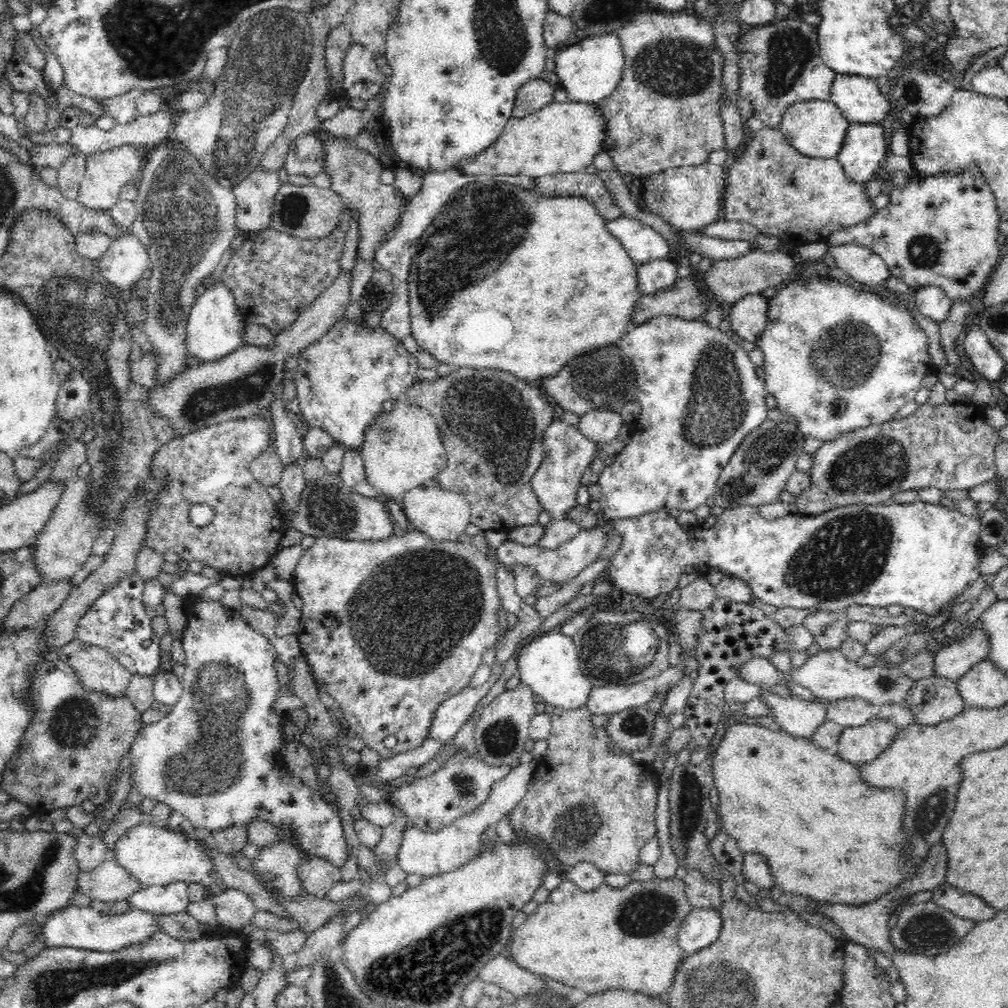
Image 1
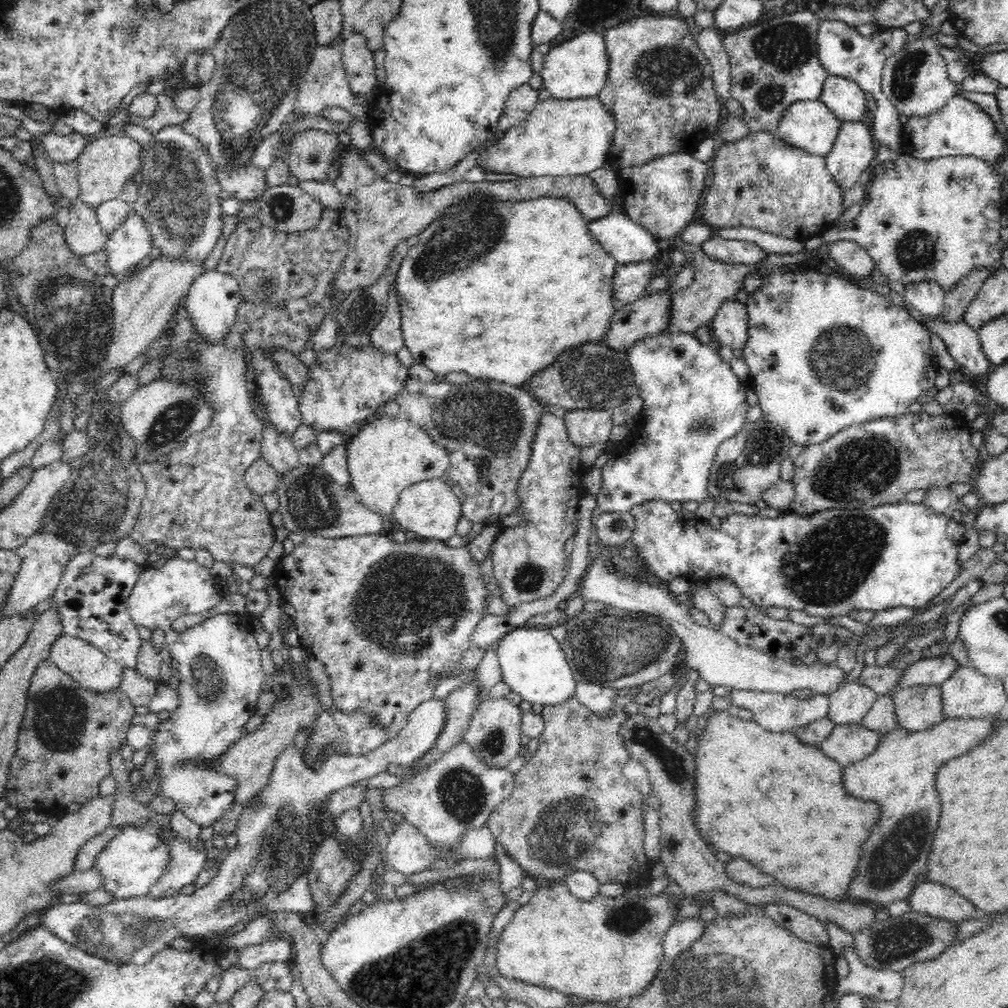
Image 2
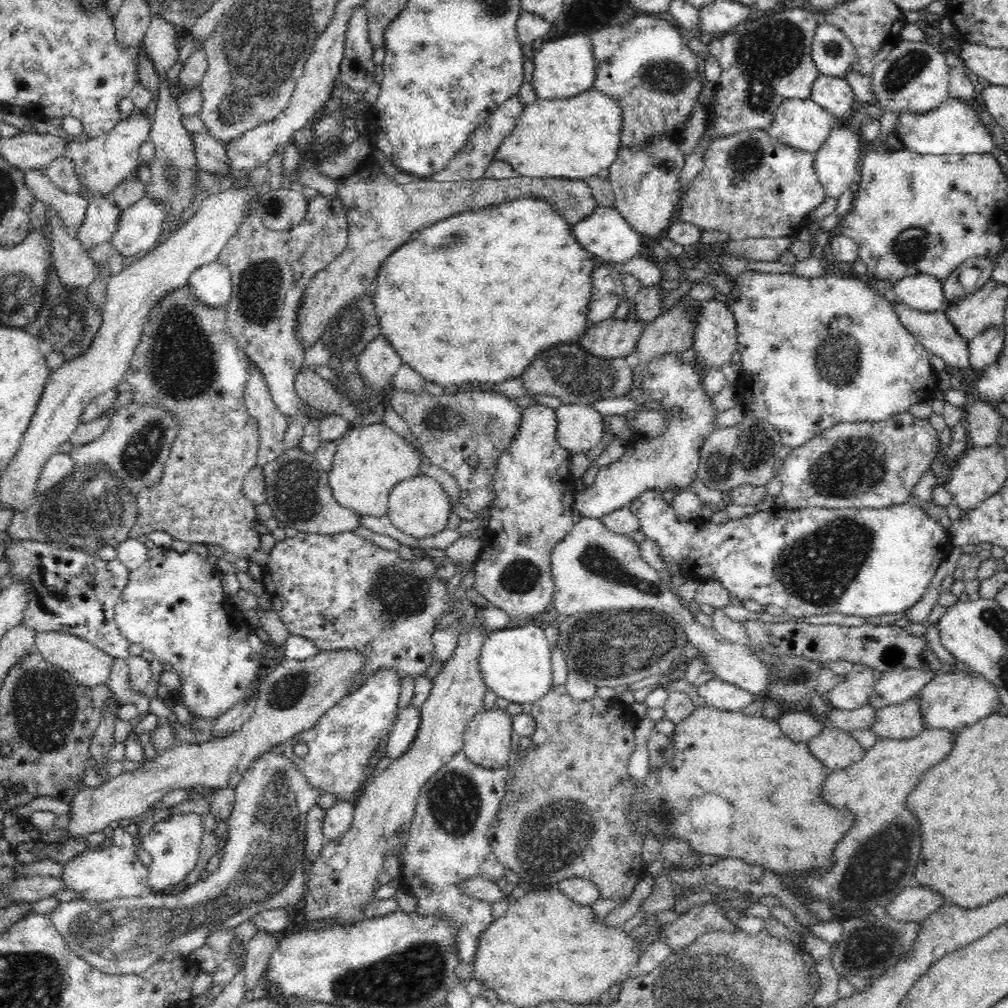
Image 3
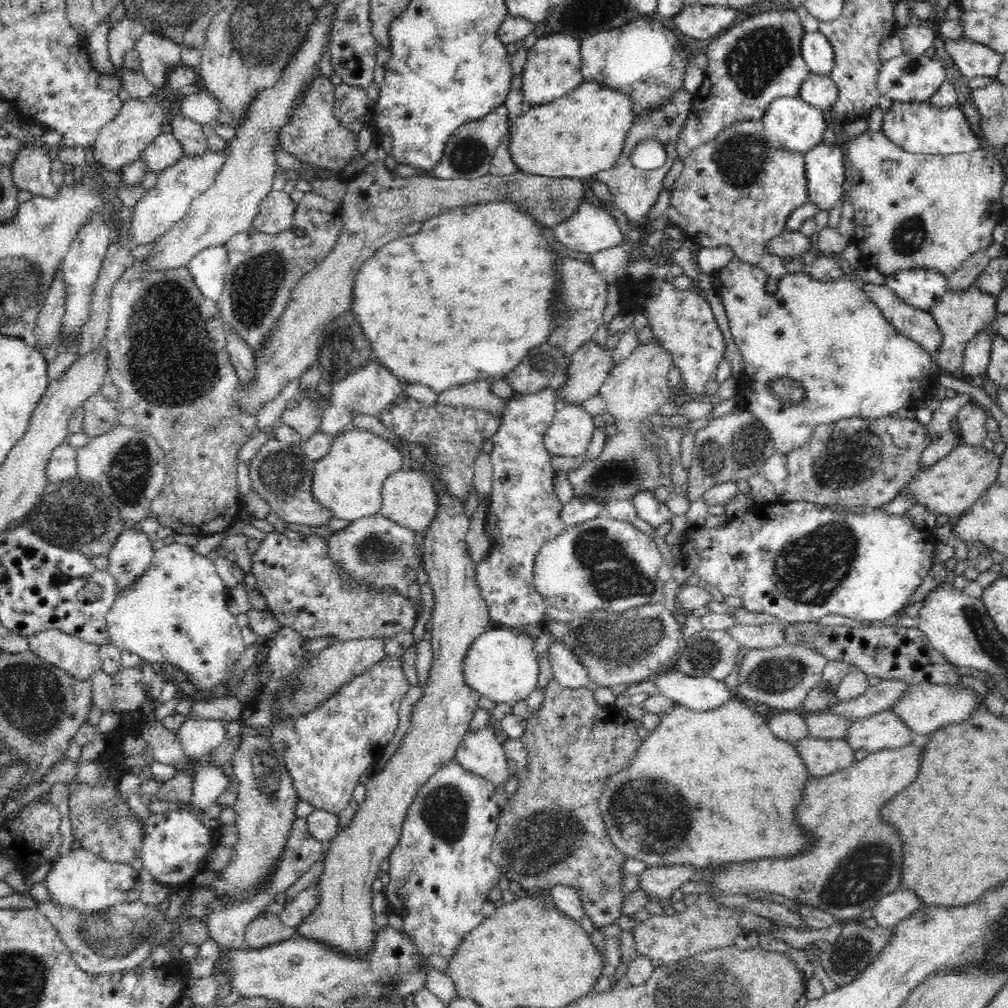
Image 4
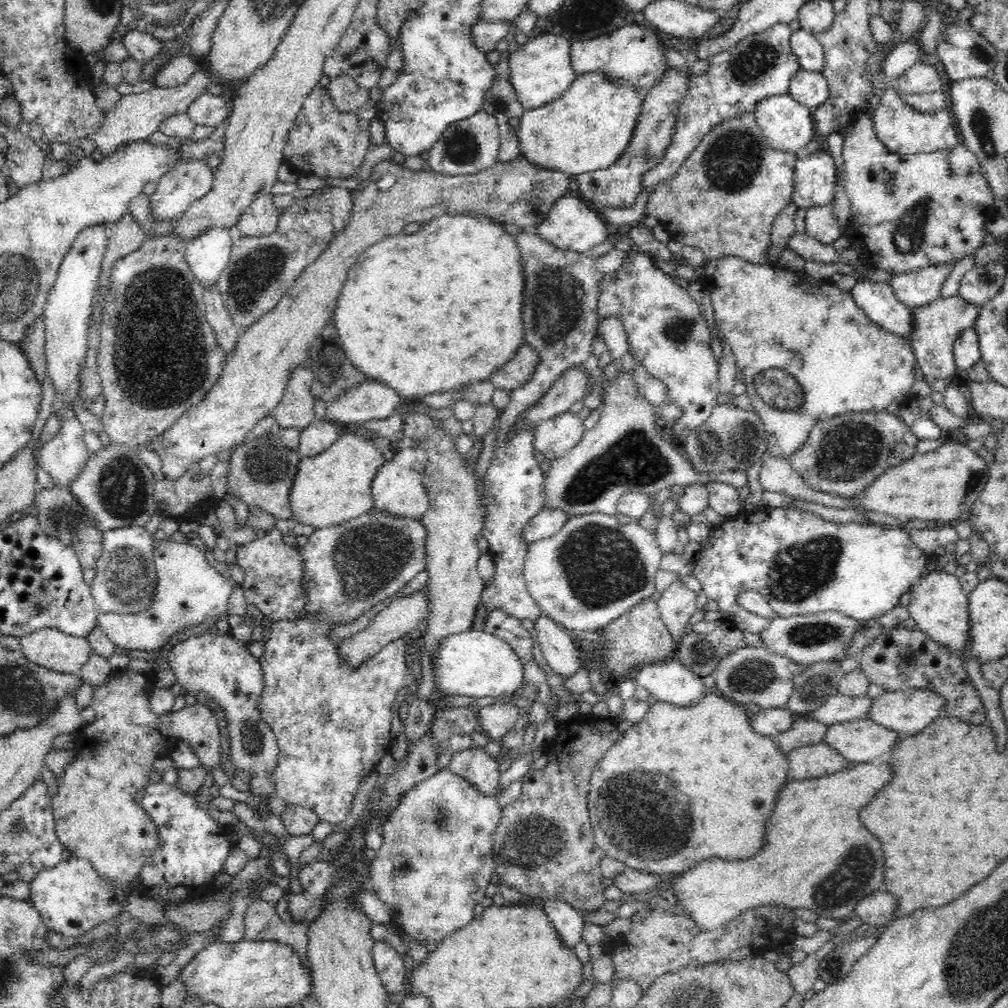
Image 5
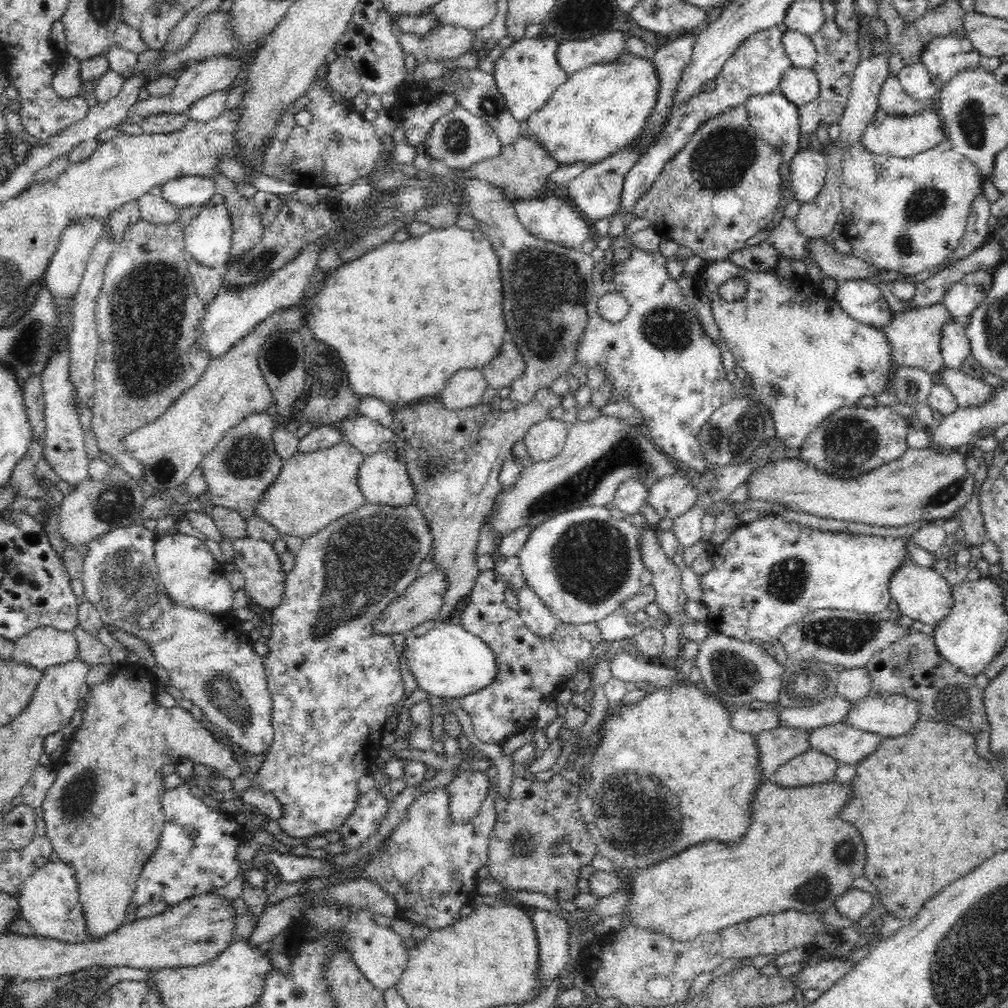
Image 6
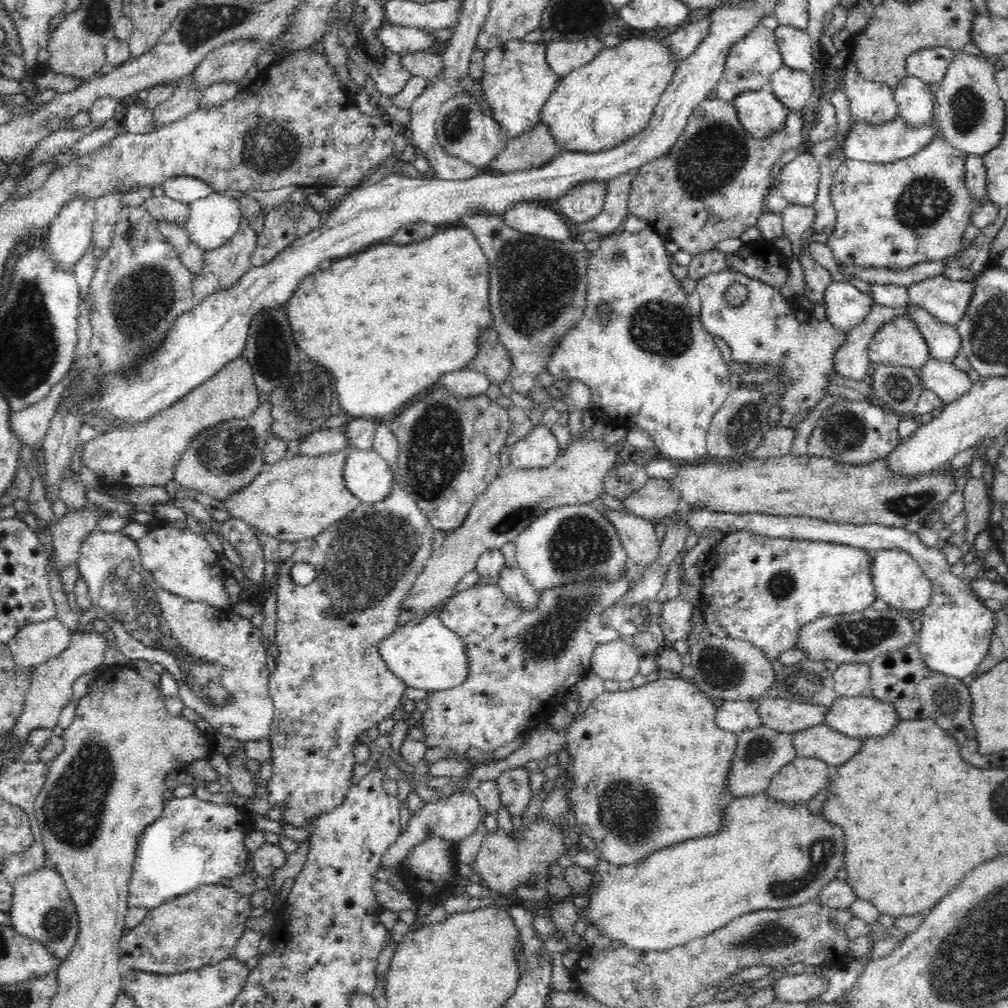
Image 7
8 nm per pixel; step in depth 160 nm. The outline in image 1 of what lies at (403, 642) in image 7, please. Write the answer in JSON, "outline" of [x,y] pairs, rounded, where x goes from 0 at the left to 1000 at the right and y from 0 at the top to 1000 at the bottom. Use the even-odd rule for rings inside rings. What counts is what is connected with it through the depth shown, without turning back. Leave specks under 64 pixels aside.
{"outline":[[[554,624],[522,633],[515,640],[512,651],[517,679],[528,684],[542,697],[562,704],[571,704],[582,698],[588,679],[577,669],[573,646],[567,632],[556,629]]]}

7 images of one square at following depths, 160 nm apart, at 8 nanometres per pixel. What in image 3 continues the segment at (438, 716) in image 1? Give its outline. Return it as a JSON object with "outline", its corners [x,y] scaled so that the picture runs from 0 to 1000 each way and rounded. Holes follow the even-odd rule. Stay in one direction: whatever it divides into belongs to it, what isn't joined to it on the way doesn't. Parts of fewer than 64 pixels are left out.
{"outline":[[[405,700],[396,702],[395,714],[385,730],[382,749],[388,754],[401,748],[411,736],[417,718],[415,701]],[[271,746],[259,748],[233,783],[233,797],[225,813],[227,826],[221,851],[216,861],[202,872],[187,879],[174,888],[153,887],[146,884],[137,890],[114,891],[111,894],[61,895],[50,906],[52,917],[65,932],[72,945],[81,951],[93,951],[97,961],[107,966],[141,966],[157,949],[165,944],[178,946],[178,951],[188,951],[189,945],[203,938],[209,925],[226,923],[256,906],[269,902],[289,902],[304,887],[308,857],[303,857],[304,812],[314,798],[319,787],[307,780],[306,773],[298,767],[290,753]]]}

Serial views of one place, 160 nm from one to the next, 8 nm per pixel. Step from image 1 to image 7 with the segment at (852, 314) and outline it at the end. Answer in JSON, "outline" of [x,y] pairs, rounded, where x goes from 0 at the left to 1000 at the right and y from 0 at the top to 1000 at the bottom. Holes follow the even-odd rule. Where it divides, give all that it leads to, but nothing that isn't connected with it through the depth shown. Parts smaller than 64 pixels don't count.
{"outline":[[[724,266],[692,277],[689,290],[696,300],[692,314],[695,323],[706,334],[714,334],[720,339],[726,346],[725,357],[728,360],[754,362],[758,368],[774,366],[775,371],[768,375],[777,379],[780,387],[768,412],[769,421],[790,427],[798,413],[819,393],[817,387],[823,383],[821,373],[828,371],[827,351],[837,341],[839,329],[843,328],[829,326],[821,315],[816,319],[805,315],[799,320],[792,319],[786,298],[779,297],[772,287]],[[728,280],[742,286],[738,303],[726,305],[719,298],[719,290]]]}

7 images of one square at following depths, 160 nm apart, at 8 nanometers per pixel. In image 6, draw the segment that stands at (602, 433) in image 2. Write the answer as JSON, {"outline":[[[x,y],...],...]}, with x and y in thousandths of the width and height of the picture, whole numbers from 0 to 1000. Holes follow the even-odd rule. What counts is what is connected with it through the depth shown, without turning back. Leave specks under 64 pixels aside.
{"outline":[[[547,415],[530,421],[519,435],[523,452],[531,457],[543,457],[554,452],[558,448],[565,424],[560,417]]]}

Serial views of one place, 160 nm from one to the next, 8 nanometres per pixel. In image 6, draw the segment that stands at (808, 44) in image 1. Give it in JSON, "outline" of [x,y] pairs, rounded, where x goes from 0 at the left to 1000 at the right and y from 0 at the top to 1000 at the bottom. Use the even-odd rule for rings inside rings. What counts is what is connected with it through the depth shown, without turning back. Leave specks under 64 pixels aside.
{"outline":[[[778,23],[749,32],[738,39],[734,46],[726,53],[726,56],[719,62],[716,69],[710,75],[710,88],[705,91],[694,91],[677,105],[667,110],[663,123],[659,126],[658,132],[653,135],[653,141],[645,145],[631,163],[619,174],[618,189],[615,195],[613,208],[606,213],[603,234],[610,236],[618,234],[622,225],[623,214],[621,210],[628,208],[631,199],[636,192],[643,188],[647,182],[653,177],[659,164],[674,150],[679,147],[683,138],[690,131],[695,121],[701,117],[710,115],[718,108],[725,108],[727,105],[737,104],[742,96],[750,93],[765,93],[773,90],[773,83],[776,74],[787,66],[785,58],[780,54],[777,45]]]}

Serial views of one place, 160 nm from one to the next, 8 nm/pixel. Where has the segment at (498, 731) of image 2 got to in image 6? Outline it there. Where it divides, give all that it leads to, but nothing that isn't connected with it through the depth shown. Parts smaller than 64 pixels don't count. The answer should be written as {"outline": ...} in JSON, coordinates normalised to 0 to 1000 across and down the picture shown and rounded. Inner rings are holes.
{"outline":[[[457,765],[445,777],[444,805],[452,816],[464,815],[475,808],[485,790],[485,772],[480,765]]]}

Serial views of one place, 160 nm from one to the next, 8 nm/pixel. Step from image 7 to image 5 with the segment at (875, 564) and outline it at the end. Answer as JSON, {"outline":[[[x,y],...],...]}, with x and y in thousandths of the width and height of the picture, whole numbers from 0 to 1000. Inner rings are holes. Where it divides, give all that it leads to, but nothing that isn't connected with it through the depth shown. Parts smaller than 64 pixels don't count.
{"outline":[[[934,565],[924,566],[919,571],[914,571],[903,580],[903,612],[908,615],[910,623],[917,626],[926,636],[938,640],[944,648],[955,653],[959,635],[961,632],[961,595],[960,590],[954,585],[951,573],[944,569],[938,569]]]}

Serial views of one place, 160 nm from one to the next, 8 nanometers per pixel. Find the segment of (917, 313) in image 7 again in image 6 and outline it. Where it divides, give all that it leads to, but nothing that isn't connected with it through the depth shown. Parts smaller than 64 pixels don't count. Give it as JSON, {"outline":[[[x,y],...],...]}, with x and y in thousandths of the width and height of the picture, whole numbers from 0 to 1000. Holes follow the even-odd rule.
{"outline":[[[953,318],[937,321],[933,348],[939,365],[952,367],[955,359],[964,351],[963,339],[958,332],[958,323]]]}

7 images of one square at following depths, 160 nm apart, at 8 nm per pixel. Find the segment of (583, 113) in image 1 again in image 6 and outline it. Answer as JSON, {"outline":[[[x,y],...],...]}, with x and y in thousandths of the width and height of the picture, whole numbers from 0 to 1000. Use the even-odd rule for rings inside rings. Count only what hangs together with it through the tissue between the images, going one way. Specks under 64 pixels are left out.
{"outline":[[[617,53],[609,62],[591,63],[564,73],[546,99],[522,117],[520,125],[524,134],[536,140],[554,163],[591,163],[635,136],[651,105],[654,90],[648,61]]]}

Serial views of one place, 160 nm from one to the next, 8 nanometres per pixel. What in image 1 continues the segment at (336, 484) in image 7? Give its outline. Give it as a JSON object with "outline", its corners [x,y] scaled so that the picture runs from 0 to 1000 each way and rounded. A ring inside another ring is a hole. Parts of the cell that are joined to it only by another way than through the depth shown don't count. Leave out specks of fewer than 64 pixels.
{"outline":[[[400,396],[393,397],[390,407],[384,411],[379,409],[373,414],[371,420],[365,423],[363,437],[356,449],[361,457],[362,473],[367,482],[373,486],[375,494],[393,498],[399,496],[406,486],[419,482],[423,476],[430,476],[431,472],[443,461],[444,456],[433,417],[421,405],[417,405],[414,401],[409,403]]]}

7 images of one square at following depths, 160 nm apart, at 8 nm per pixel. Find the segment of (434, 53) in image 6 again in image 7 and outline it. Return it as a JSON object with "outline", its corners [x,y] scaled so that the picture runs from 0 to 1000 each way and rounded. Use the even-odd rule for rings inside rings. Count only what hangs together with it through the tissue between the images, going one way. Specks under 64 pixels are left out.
{"outline":[[[385,23],[376,28],[374,37],[382,48],[397,55],[415,51],[429,51],[437,54],[442,44],[442,40],[438,42],[427,37],[425,30],[387,25]]]}

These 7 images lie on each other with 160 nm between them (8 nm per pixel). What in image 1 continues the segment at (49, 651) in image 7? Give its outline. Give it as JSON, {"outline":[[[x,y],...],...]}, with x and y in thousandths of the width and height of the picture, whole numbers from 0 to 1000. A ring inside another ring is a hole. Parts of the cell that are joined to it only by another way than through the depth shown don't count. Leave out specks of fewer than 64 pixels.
{"outline":[[[71,634],[56,647],[56,651],[73,664],[73,667],[78,671],[79,677],[86,686],[105,688],[114,691],[123,689],[132,670],[104,643],[85,639],[79,634]]]}

